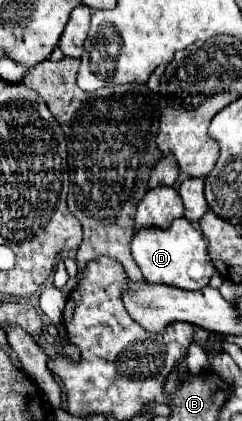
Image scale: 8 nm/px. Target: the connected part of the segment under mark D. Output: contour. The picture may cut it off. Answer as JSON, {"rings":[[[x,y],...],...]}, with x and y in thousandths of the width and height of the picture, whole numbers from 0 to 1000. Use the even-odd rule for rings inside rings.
{"rings":[[[769,515],[711,525],[694,544],[587,539],[579,549],[554,553],[537,572],[537,591],[545,591],[554,620],[570,625],[612,672],[686,672],[744,686],[810,691],[851,682],[884,648],[884,629],[860,610],[860,591],[835,553]]]}

